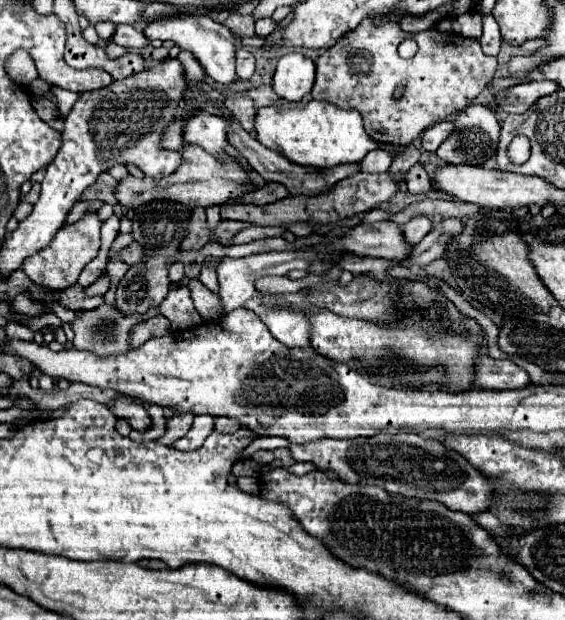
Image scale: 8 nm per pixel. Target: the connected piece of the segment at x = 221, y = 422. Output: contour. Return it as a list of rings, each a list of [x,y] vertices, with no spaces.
[[[219,417],[217,419],[217,425],[213,427],[215,431],[221,431],[221,433],[235,433],[241,425],[235,421],[235,419],[229,419],[229,417]]]

